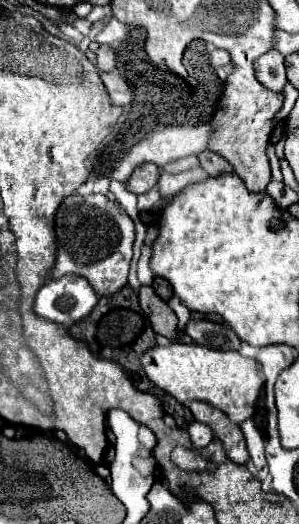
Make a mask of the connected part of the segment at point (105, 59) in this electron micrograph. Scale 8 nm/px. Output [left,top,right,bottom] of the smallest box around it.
[95,44,115,72]

